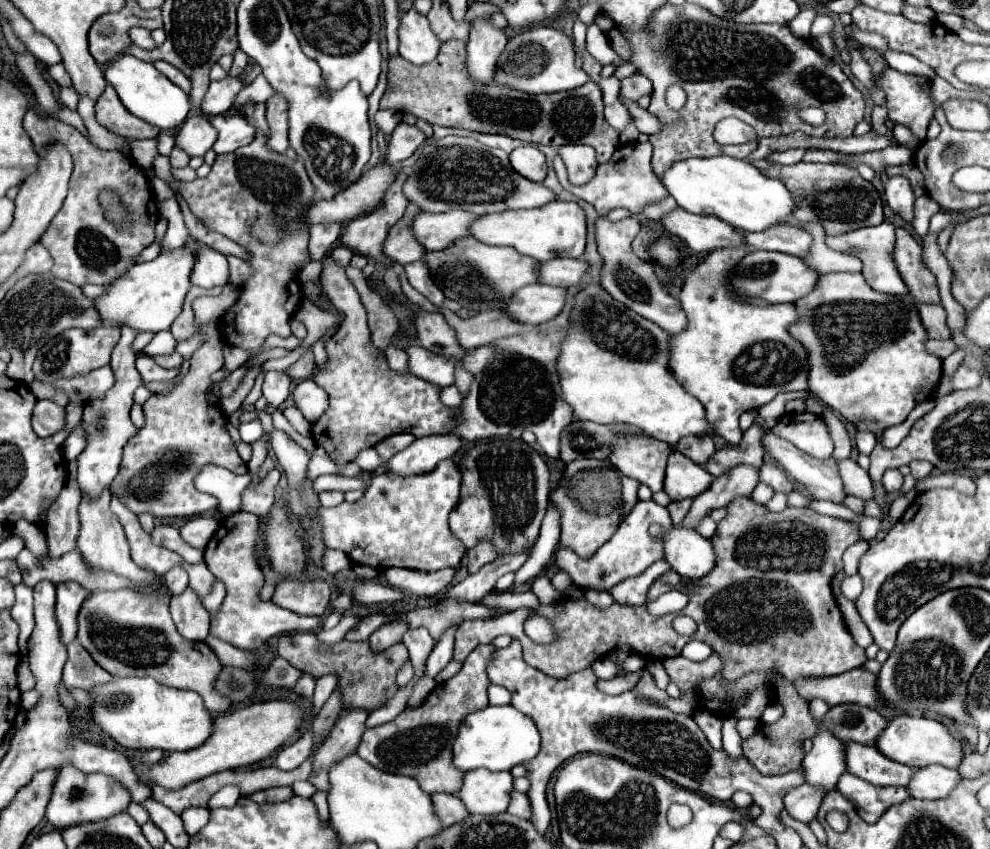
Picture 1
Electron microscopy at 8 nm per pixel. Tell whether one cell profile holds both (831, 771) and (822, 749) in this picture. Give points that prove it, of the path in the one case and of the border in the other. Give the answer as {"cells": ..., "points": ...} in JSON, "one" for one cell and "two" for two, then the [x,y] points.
{"cells":"one","points":[[829,758]]}

